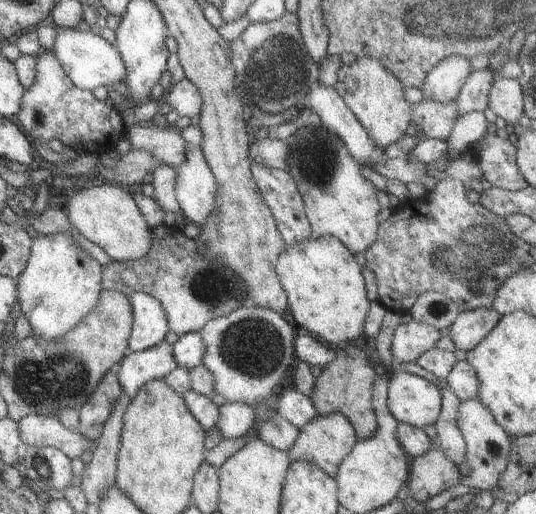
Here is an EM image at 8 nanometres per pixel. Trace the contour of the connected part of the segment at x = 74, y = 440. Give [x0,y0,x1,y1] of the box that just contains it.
[17,414,95,459]

